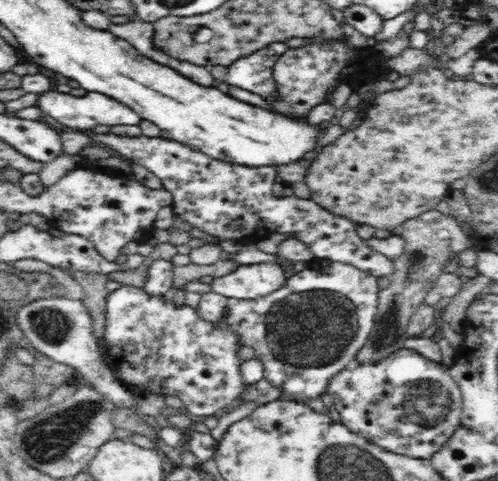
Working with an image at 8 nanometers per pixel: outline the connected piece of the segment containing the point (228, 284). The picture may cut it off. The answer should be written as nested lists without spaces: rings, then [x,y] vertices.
[[[278,263],[241,264],[226,276],[213,277],[211,290],[228,298],[254,300],[282,288],[286,279]]]

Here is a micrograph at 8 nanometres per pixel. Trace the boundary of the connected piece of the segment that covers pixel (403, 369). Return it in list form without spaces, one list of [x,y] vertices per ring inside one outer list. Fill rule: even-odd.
[[[402,349],[396,352],[393,352],[390,356],[387,356],[385,359],[376,361],[372,363],[362,363],[348,365],[346,368],[343,368],[340,372],[337,372],[330,380],[328,384],[327,394],[332,397],[333,404],[335,405],[338,414],[340,414],[341,423],[344,426],[347,426],[352,432],[359,434],[364,437],[366,440],[369,440],[370,443],[376,444],[378,447],[382,447],[384,450],[390,452],[395,452],[396,454],[410,456],[412,458],[421,458],[429,459],[432,455],[436,454],[444,444],[450,440],[450,436],[460,428],[460,418],[463,415],[461,411],[461,393],[460,388],[456,388],[456,380],[448,374],[448,371],[442,364],[432,362],[428,360],[425,356],[422,356],[419,352],[416,352],[412,349]]]

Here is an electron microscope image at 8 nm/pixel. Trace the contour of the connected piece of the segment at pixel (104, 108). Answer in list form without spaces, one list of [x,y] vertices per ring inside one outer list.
[[[58,91],[49,92],[39,96],[37,107],[46,115],[62,123],[64,127],[77,130],[90,130],[96,126],[105,125],[108,127],[116,125],[140,125],[143,120],[134,110],[119,100],[100,92],[87,92],[82,96],[73,96],[68,93],[59,94]]]

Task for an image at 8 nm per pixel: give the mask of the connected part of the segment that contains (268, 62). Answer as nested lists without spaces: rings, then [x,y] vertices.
[[[268,43],[251,55],[235,60],[228,67],[224,85],[232,84],[259,94],[267,102],[277,97],[273,66],[286,52],[285,43]]]

